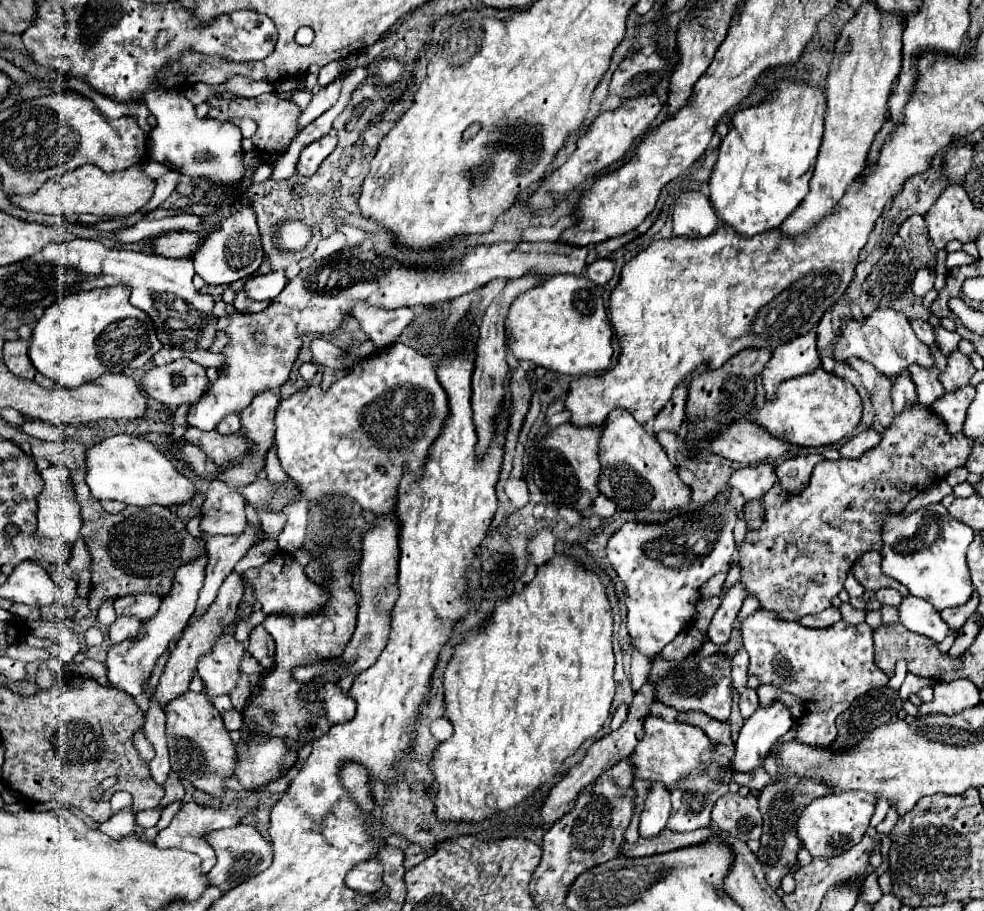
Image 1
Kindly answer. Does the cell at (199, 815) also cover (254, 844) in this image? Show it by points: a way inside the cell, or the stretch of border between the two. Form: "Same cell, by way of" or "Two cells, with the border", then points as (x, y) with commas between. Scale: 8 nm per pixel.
Two cells, with the border (207, 875), (216, 866), (217, 857), (213, 847), (204, 839), (205, 834), (213, 830), (238, 826), (240, 823)

